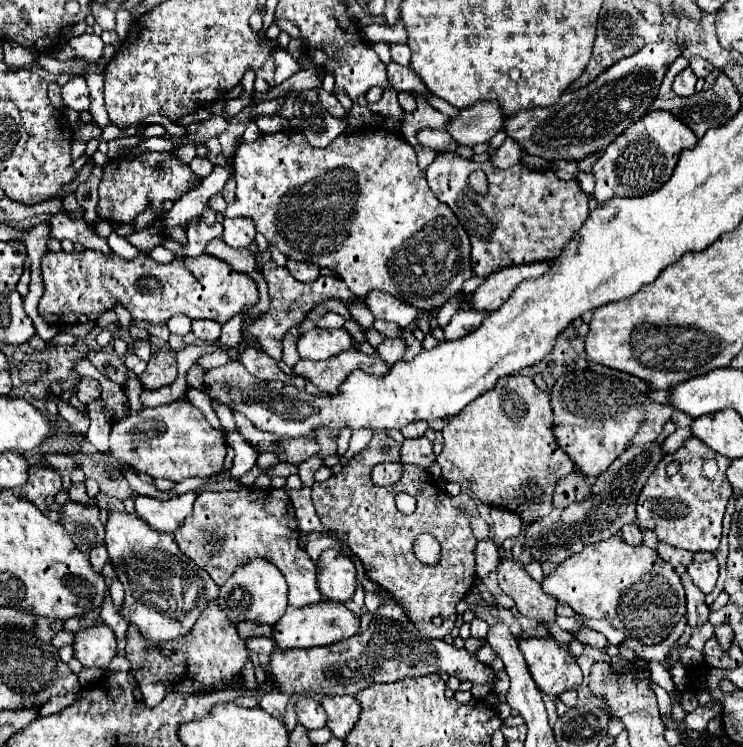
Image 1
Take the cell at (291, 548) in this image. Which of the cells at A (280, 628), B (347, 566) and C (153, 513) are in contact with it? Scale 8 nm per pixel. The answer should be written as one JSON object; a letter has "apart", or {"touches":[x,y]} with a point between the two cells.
{"A":{"touches":[305,605]},"B":{"touches":[317,583]},"C":{"touches":[188,516]}}

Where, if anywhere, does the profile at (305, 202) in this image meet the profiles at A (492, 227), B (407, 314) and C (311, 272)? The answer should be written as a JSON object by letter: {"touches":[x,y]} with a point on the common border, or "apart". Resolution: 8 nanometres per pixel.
{"A":{"touches":[456,217]},"B":{"touches":[394,297]},"C":{"touches":[304,261]}}

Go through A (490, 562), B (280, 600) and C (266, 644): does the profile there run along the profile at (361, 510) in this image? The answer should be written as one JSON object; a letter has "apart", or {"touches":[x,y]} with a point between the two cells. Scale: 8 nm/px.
{"A":{"touches":[475,561]},"B":"apart","C":"apart"}

